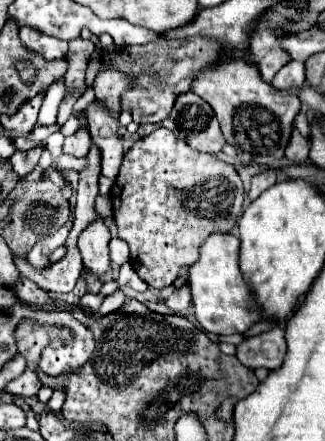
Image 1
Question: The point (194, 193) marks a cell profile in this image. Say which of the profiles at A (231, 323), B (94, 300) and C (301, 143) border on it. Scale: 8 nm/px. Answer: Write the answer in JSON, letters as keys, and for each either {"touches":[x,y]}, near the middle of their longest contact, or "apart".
{"A":{"touches":[204,241]},"B":"apart","C":"apart"}

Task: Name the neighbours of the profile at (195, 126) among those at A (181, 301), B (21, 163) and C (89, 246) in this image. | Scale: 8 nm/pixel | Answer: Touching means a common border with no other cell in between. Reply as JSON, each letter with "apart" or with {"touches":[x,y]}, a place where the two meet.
{"A":"apart","B":"apart","C":"apart"}

